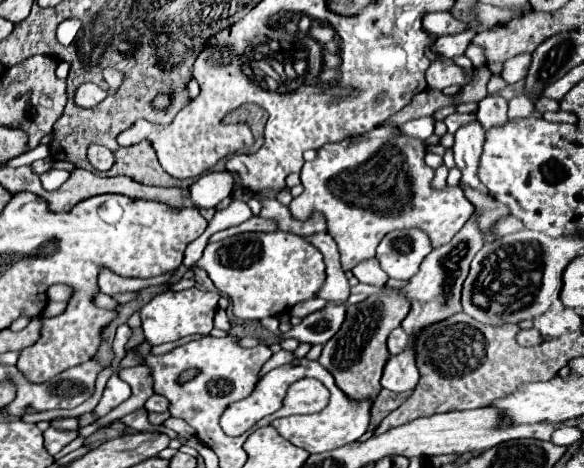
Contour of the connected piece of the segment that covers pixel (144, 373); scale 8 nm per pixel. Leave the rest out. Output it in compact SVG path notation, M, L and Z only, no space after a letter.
M145 365L124 368L119 374L120 378L131 386L132 395L130 398L118 407L112 409L107 415L99 418L93 424L81 428L78 436L87 438L97 431L102 425L122 418L124 415L130 414L144 407L145 402L154 394L153 379L151 369Z

